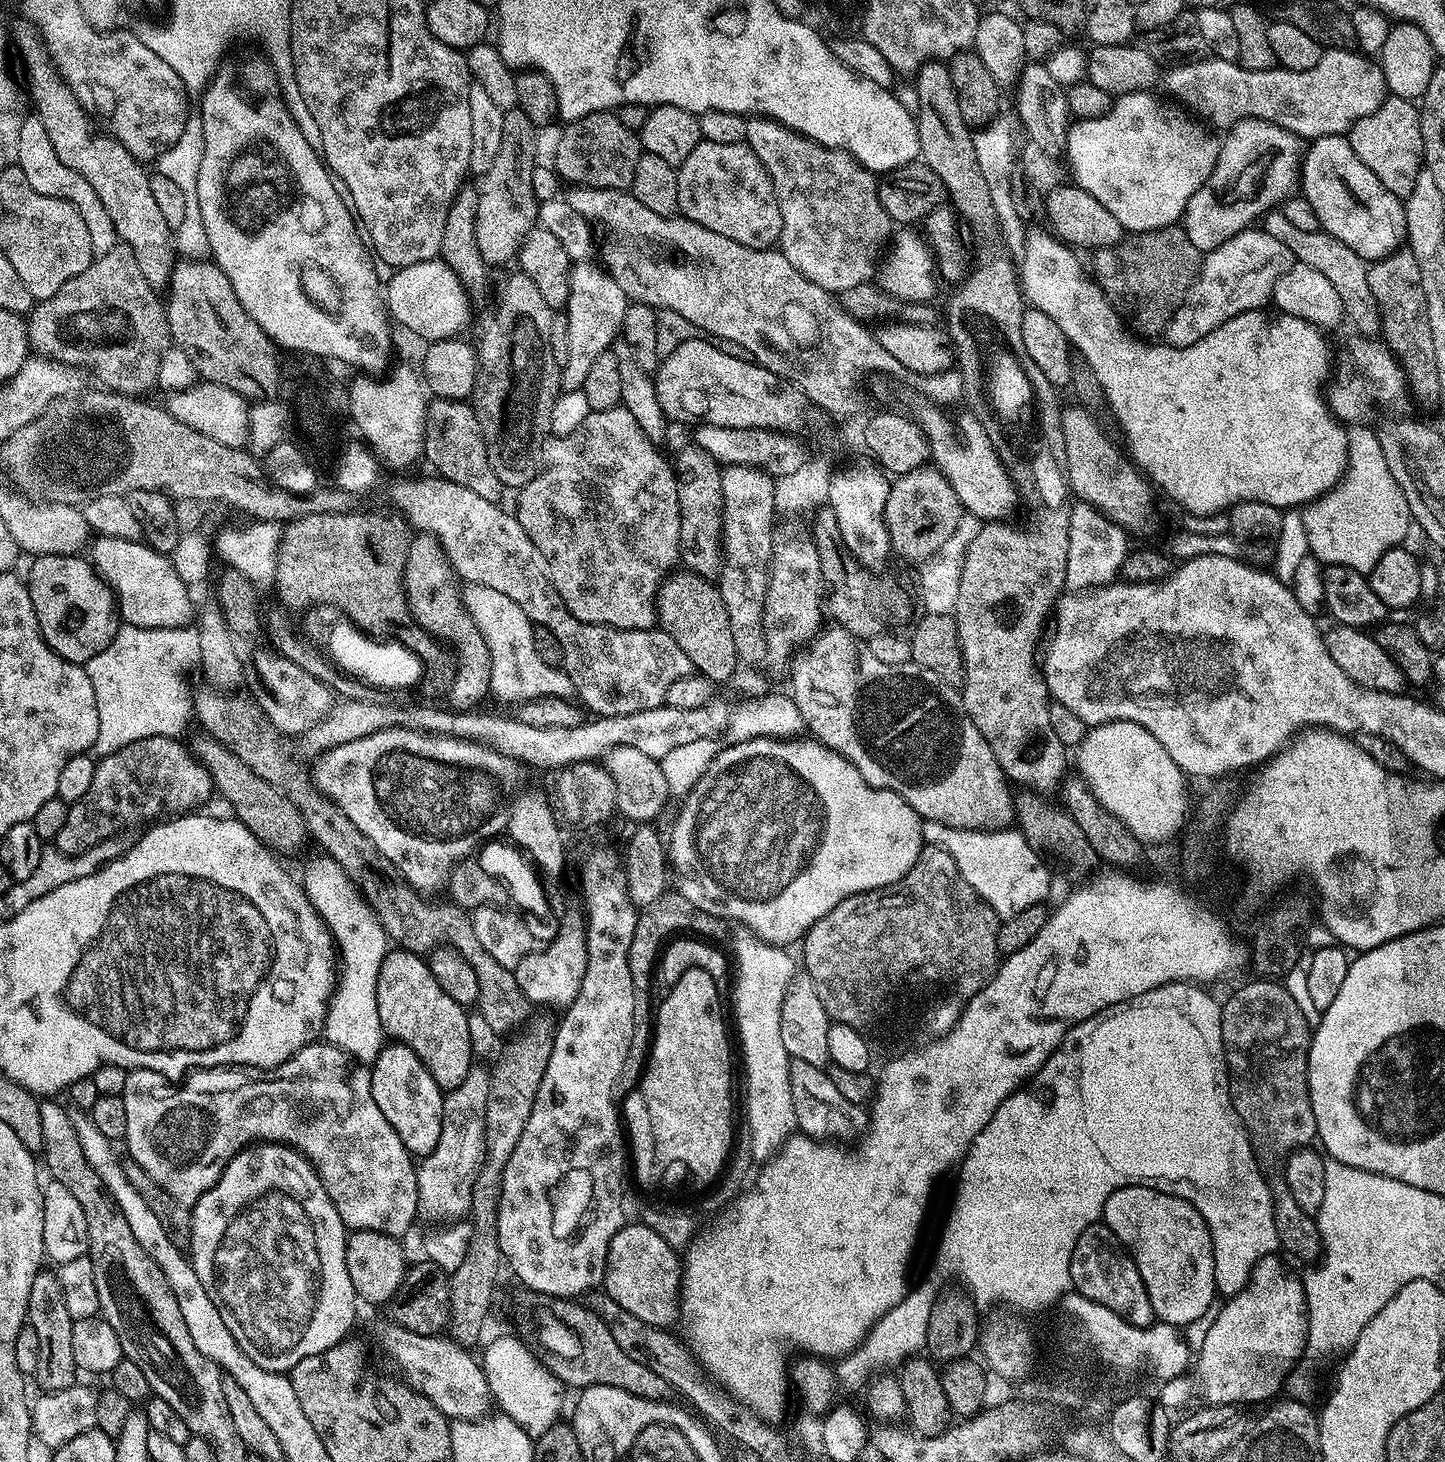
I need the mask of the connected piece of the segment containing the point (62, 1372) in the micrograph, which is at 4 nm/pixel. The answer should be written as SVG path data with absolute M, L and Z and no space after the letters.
M41 1270L34 1278L34 1286L30 1286L26 1320L38 1334L38 1370L34 1377L35 1383L40 1383L44 1387L41 1389L48 1394L72 1387L78 1380L78 1369L74 1362L74 1330L70 1310L66 1310L66 1298L62 1298L62 1288L58 1286L55 1271Z

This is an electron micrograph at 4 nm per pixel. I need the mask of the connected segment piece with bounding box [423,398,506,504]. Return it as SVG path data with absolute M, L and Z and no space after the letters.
M439 398L429 403L428 414L424 418L423 459L432 463L431 471L435 475L450 482L458 482L458 486L466 486L466 490L474 490L474 494L486 498L486 502L501 503L500 495L505 495L506 489L490 466L486 442L471 403Z

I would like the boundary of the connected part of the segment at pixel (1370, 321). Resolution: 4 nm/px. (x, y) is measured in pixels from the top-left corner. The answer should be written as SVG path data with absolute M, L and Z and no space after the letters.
M1272 210L1267 214L1272 217L1272 220L1269 220L1267 216L1263 217L1263 231L1267 231L1269 228L1272 228L1272 232L1276 232L1276 238L1280 236L1278 242L1282 242L1282 246L1292 244L1290 250L1292 251L1296 248L1295 252L1300 252L1300 256L1304 256L1301 261L1302 264L1305 260L1308 260L1306 266L1316 264L1314 270L1320 268L1318 274L1328 272L1326 278L1332 276L1332 281L1330 282L1332 285L1336 284L1334 290L1338 290L1338 298L1342 298L1342 302L1344 303L1344 313L1346 315L1347 323L1352 323L1353 326L1351 327L1355 329L1357 333L1360 333L1363 336L1375 337L1377 333L1381 331L1381 325L1378 302L1374 300L1373 291L1370 290L1369 283L1367 281L1367 272L1370 265L1369 261L1363 260L1358 254L1354 254L1354 250L1350 250L1350 246L1346 246L1346 242L1338 242L1338 238L1334 238L1326 231L1321 230L1318 232L1311 232L1310 230L1302 230L1301 232L1296 232L1297 228L1292 228L1293 224L1286 219L1286 214L1283 210Z

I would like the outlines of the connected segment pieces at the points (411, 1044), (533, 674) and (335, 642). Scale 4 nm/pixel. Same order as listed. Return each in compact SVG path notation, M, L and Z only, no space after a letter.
M390 950L378 970L378 1018L385 1033L395 1043L404 1044L430 1070L436 1085L445 1093L462 1086L474 1066L472 1028L468 1025L465 1005L454 1002L430 970L423 955L403 950Z
M465 583L462 588L462 599L465 610L469 612L474 625L481 631L485 639L486 649L490 656L490 688L491 695L497 696L504 704L521 706L528 700L543 696L571 697L574 689L568 673L563 667L551 668L538 658L538 650L534 650L533 623L518 606L518 602L510 602L506 594L498 594L498 590L490 590L490 586Z
M312 610L304 616L302 634L307 641L323 646L325 655L343 675L383 691L413 689L419 685L424 675L424 666L414 648L408 648L397 640L382 641L371 637L345 618L328 625L319 614L319 611Z

